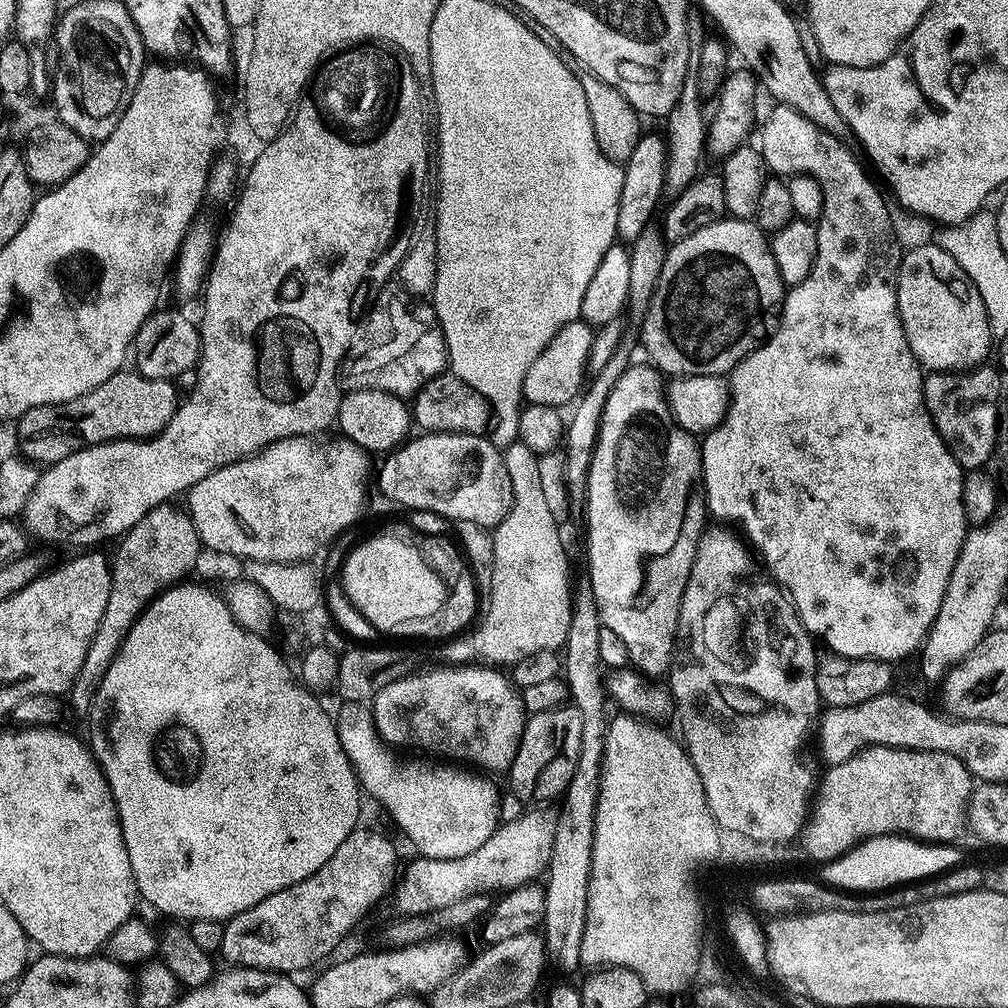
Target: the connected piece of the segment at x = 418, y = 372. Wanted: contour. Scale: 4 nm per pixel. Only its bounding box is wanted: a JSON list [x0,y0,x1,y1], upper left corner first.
[342,302,448,398]

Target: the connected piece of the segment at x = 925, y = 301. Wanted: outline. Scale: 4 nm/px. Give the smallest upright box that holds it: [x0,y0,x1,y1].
[894,243,994,372]

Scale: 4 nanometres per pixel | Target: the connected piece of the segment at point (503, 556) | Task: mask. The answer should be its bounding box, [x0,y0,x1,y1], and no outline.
[455,446,572,666]

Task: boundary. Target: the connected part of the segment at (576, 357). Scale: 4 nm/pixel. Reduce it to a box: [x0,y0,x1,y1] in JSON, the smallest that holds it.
[524,318,596,409]

